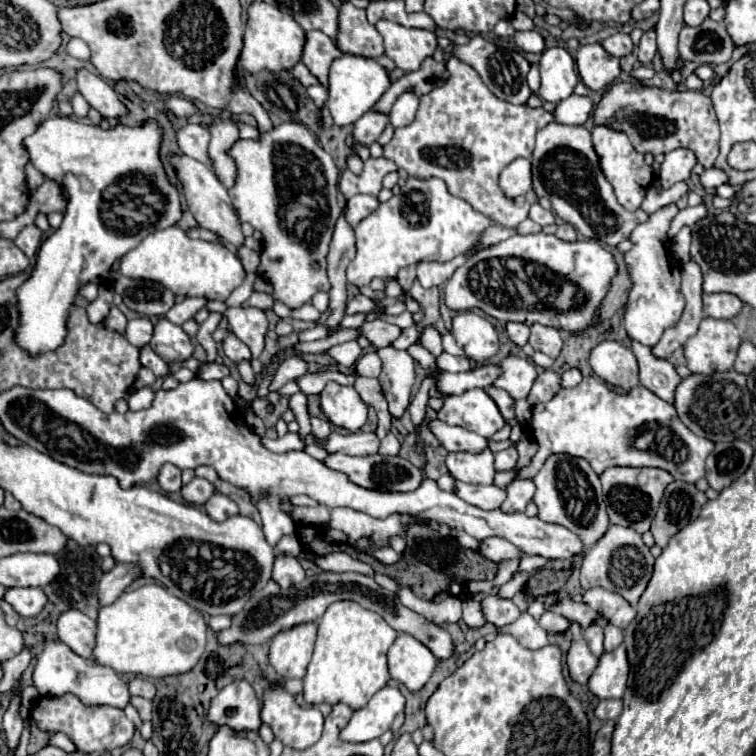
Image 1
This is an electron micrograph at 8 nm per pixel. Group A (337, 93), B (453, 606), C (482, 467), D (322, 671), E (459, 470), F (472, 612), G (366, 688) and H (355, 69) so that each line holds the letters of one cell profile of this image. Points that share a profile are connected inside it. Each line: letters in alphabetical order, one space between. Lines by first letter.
A H
B
C E
D G
F

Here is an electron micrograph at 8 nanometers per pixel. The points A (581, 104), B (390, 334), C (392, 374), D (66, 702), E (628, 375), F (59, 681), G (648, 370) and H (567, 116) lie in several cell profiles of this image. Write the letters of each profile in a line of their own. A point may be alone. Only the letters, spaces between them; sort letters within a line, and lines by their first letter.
A H
B
C
D
E
F
G

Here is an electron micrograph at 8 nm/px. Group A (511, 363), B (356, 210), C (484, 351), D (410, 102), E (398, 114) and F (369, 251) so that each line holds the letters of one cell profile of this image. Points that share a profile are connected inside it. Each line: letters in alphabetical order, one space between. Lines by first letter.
A
B
C
D E
F

